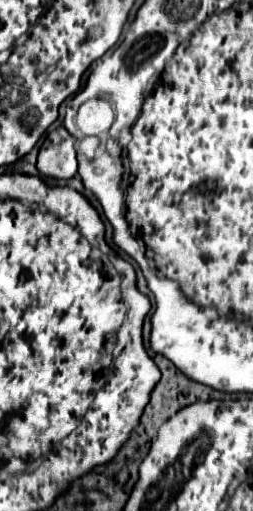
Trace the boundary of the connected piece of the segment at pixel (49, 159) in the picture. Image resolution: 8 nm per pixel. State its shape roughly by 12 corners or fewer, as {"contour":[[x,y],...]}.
{"contour":[[63,128],[47,134],[37,168],[69,180],[77,174],[75,138]]}

